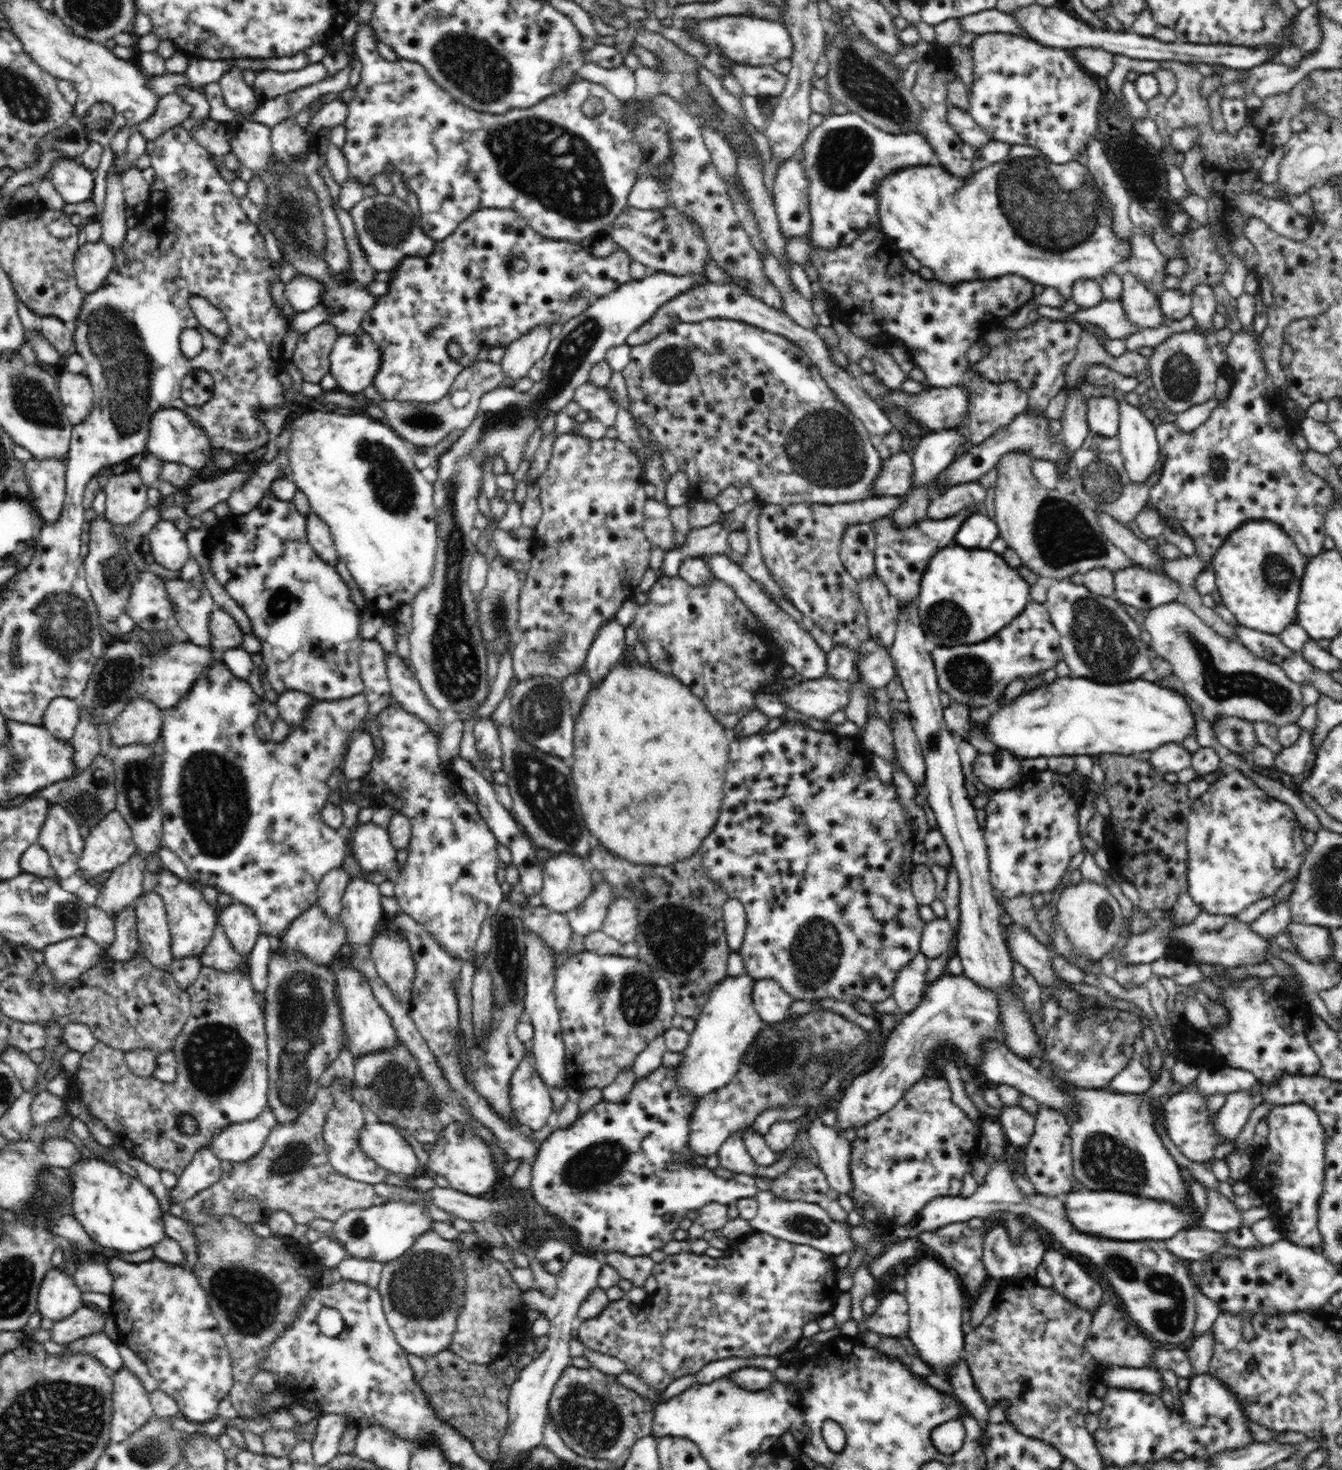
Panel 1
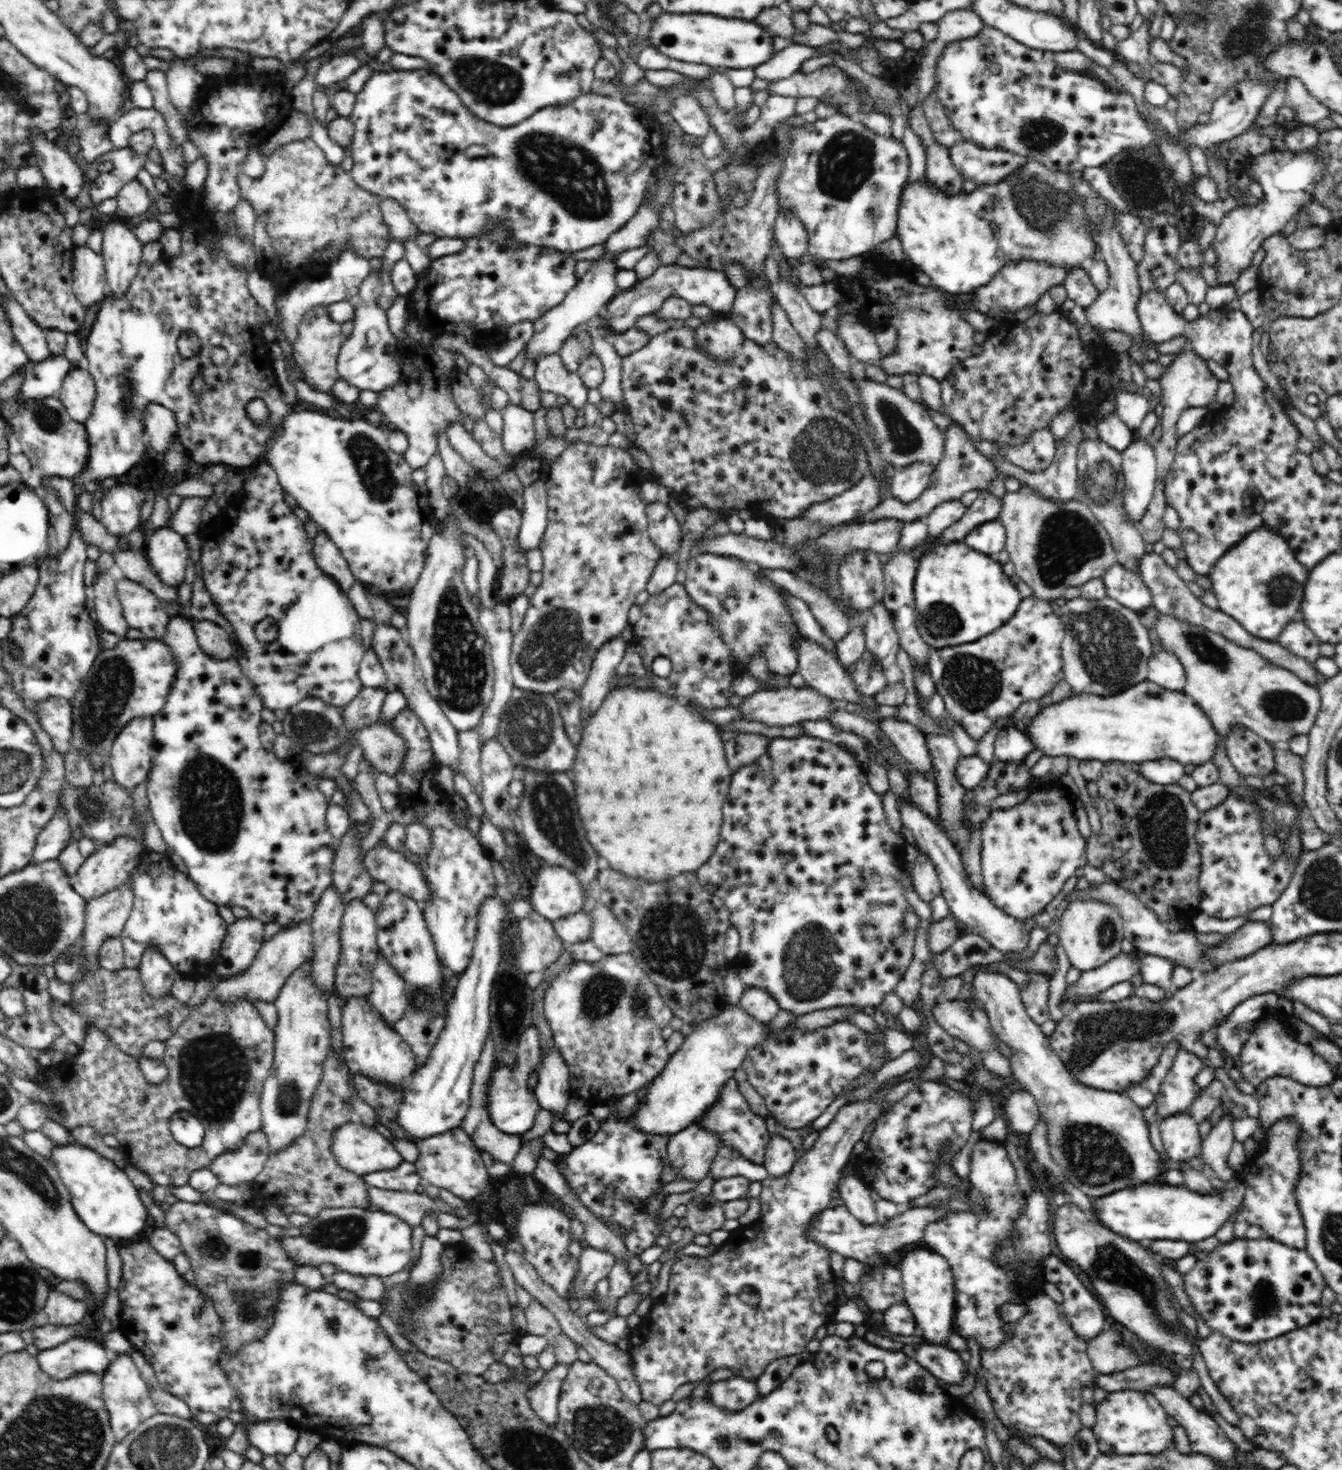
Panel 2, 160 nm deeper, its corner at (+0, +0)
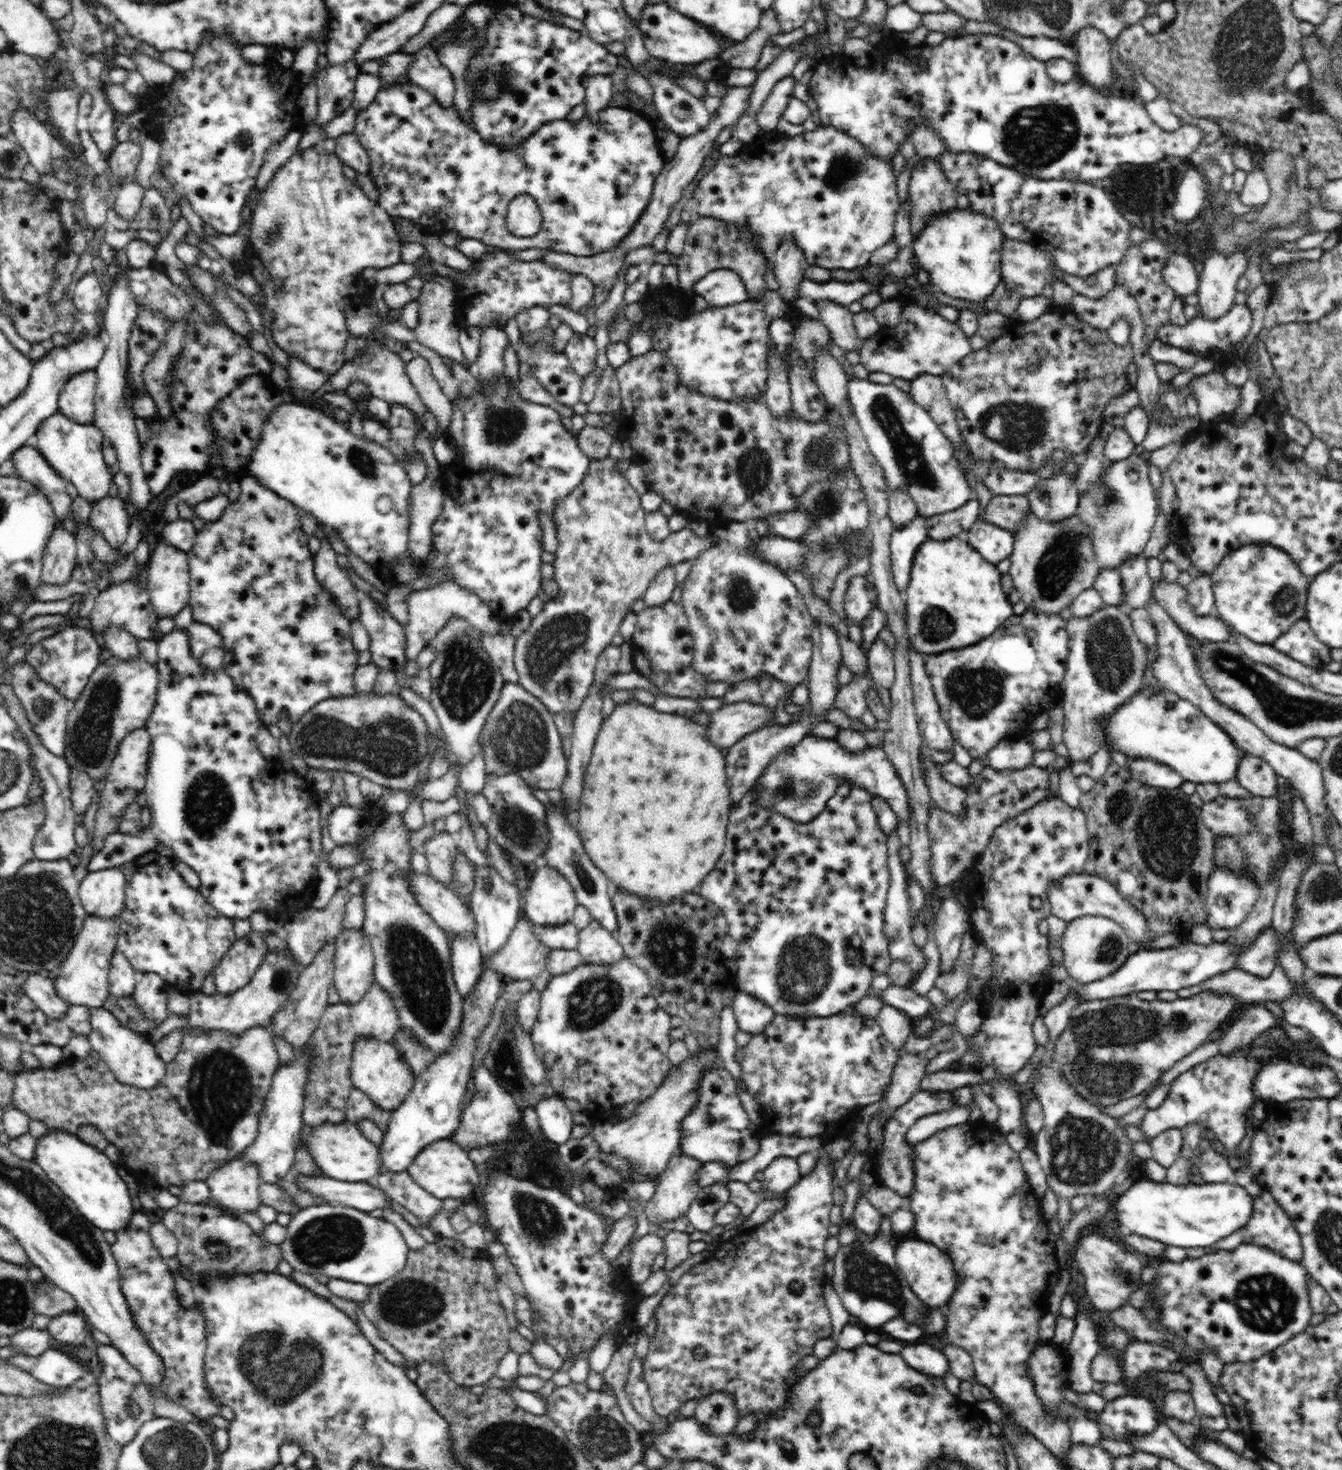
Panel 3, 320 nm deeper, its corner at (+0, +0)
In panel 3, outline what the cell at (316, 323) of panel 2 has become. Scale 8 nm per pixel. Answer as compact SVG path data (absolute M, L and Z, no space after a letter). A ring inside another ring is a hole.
M314 145L304 150L292 154L288 158L286 164L280 166L276 172L263 178L259 189L260 196L258 202L254 206L251 217L251 233L249 235L248 244L252 247L252 256L250 256L250 274L254 280L259 284L259 289L263 298L265 298L265 306L272 313L272 326L268 333L279 346L290 357L297 356L304 364L318 369L319 371L326 371L328 376L332 376L344 364L344 350L346 350L346 339L350 336L346 325L346 308L356 307L356 302L352 301L352 296L363 296L368 290L360 287L356 288L356 280L360 280L362 271L365 268L395 268L399 263L402 263L400 258L401 243L398 239L398 233L393 226L392 217L384 210L376 200L370 199L369 196L362 191L356 183L352 182L350 178L346 178L344 170L342 170L342 161L335 155L335 153L327 153L322 145Z

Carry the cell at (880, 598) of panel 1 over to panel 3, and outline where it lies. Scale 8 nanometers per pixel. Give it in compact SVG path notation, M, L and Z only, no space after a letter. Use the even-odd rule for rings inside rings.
M877 637L867 653L869 673L880 688L892 688L895 680L894 652Z

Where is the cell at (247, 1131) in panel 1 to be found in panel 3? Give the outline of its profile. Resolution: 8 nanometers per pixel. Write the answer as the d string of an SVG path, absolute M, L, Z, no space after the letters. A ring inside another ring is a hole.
M241 1157L234 1158L210 1172L206 1181L211 1192L211 1200L215 1200L227 1215L256 1212L260 1208L258 1188L261 1185L261 1178L257 1166L251 1162L244 1162Z

